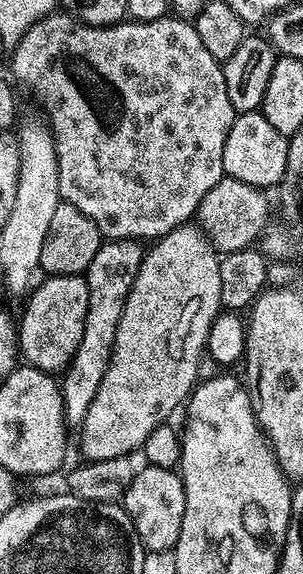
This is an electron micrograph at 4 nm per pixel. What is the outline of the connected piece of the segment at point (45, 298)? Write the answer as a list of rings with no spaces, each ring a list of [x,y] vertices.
[[[52,274],[42,280],[39,287],[36,285],[30,291],[23,319],[17,322],[19,348],[26,365],[48,372],[62,372],[77,352],[77,344],[81,344],[85,312],[89,308],[89,288],[86,277],[78,274]]]

